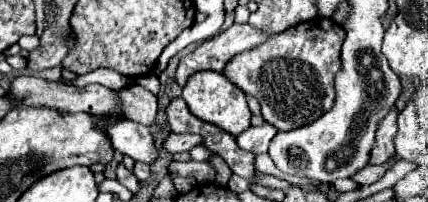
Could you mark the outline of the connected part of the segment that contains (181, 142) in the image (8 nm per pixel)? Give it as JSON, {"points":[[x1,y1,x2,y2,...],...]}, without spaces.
{"points":[[169,134,163,142,163,148,169,152,169,154,175,154,175,152,187,152,191,150,193,146,201,144,201,136,195,136,195,134]]}

